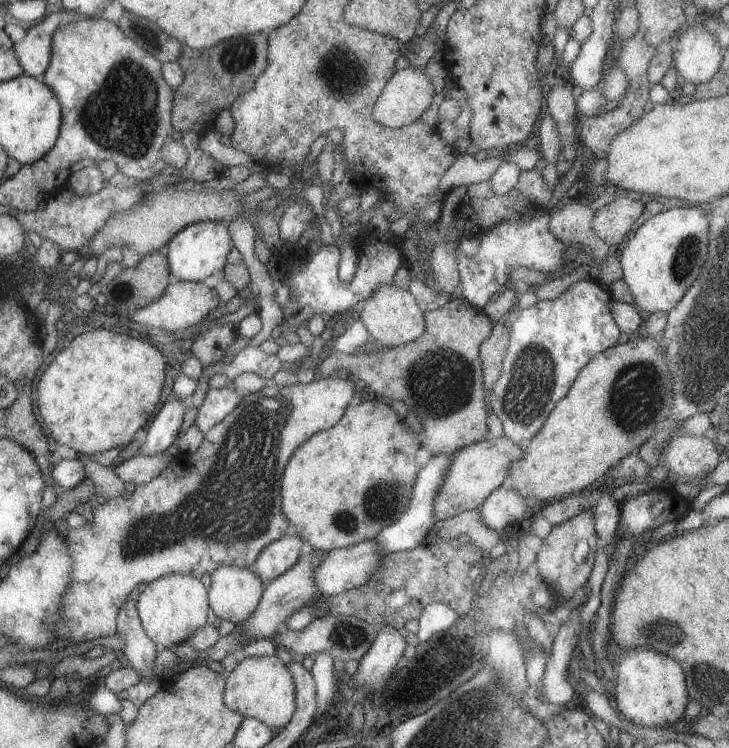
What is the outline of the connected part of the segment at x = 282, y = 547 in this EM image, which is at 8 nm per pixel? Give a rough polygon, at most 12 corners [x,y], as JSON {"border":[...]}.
{"border":[[294,531],[271,542],[251,570],[275,580],[297,560],[303,540]]}

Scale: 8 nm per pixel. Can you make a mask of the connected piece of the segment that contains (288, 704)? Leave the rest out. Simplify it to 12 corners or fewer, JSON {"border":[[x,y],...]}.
{"border":[[277,655],[240,659],[225,678],[227,710],[274,731],[295,688]]}

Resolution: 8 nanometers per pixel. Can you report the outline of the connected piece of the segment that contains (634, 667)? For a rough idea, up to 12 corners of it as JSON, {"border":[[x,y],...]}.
{"border":[[622,650],[614,697],[643,728],[683,717],[688,690],[675,660]]}

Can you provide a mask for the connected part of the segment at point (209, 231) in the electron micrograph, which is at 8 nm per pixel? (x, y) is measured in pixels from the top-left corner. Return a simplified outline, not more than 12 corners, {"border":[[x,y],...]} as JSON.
{"border":[[219,220],[189,224],[163,249],[169,272],[200,282],[233,247]]}

